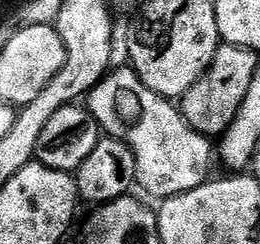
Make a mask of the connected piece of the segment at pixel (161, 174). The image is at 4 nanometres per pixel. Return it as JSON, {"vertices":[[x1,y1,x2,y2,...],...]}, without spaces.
{"vertices":[[131,66,109,72,89,92,86,105,101,132,129,148,135,159,135,184,155,201,184,195,209,180,210,167,216,159,213,142,197,134,171,100,146,91]]}

